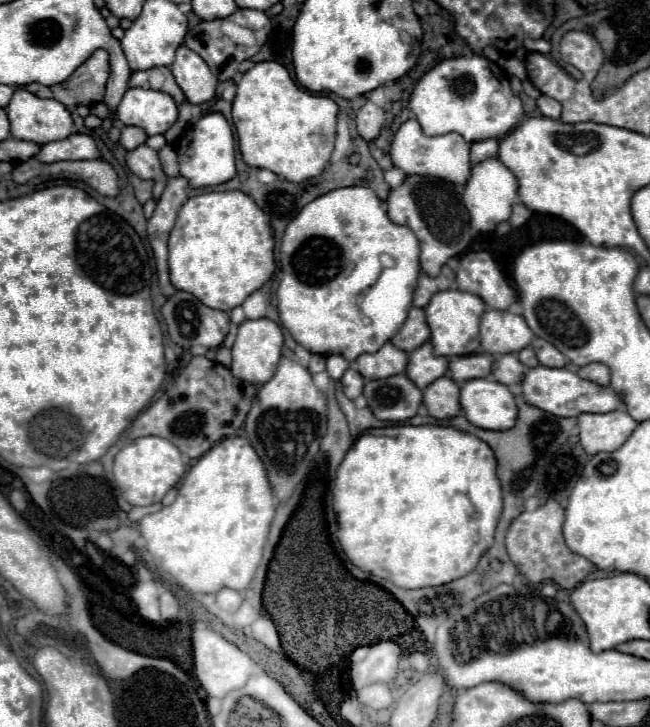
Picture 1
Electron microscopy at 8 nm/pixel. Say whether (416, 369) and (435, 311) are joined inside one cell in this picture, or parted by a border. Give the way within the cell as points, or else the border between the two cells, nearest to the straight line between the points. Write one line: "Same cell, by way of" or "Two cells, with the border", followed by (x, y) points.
Two cells, with the border (430, 340), (430, 342), (433, 344), (434, 354), (436, 356), (443, 356), (448, 358)

